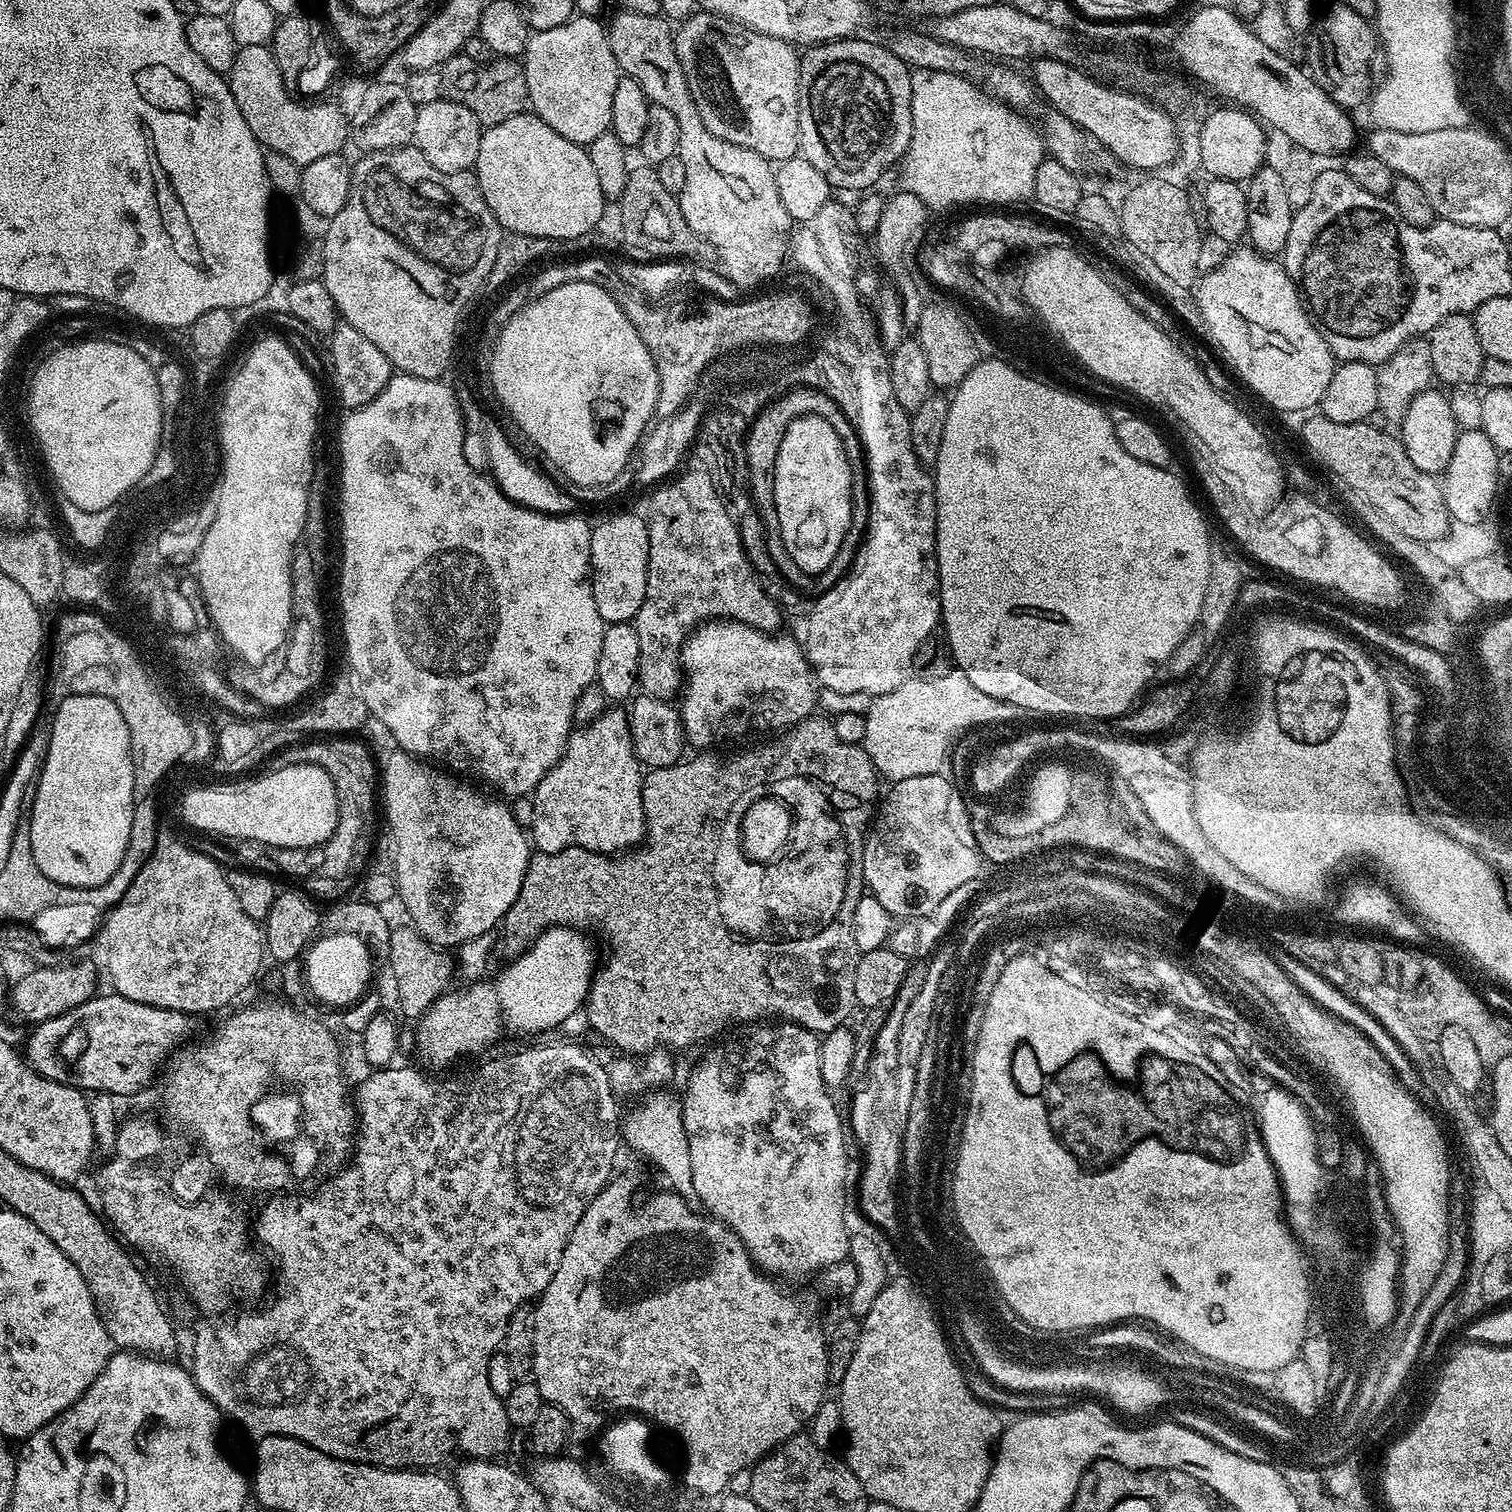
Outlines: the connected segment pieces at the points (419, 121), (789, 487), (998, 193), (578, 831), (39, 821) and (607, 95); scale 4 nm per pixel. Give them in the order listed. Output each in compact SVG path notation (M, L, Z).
M435 100L417 107L412 139L434 170L454 174L475 169L481 131L480 119L466 105L456 100Z
M795 416L788 436L782 436L780 461L774 462L774 506L780 508L780 537L788 551L788 559L801 573L817 576L824 572L838 554L847 527L851 524L851 469L843 444L830 423L818 416Z
M925 68L915 69L911 78L911 140L902 161L902 186L919 198L929 211L946 210L962 204L1018 204L1026 200L1033 199L1035 175L1038 166L1045 159L1046 153L1039 131L1032 127L1019 116L1015 109L1008 105L1001 104L1000 101L989 96L979 85L974 86L971 79L952 72L926 70Z
M605 710L594 722L577 727L569 735L559 762L542 777L535 792L531 793L530 840L536 852L582 848L585 852L620 854L627 849L624 848L627 844L639 845L645 839L644 811L640 797L642 765L632 749L627 715L623 711L612 711Z
M78 694L68 697L62 706L58 708L52 716L52 733L50 734L48 756L44 760L44 766L36 780L38 786L38 799L36 799L36 825L30 829L30 835L34 837L34 842L38 849L38 864L44 868L47 875L54 878L54 882L67 882L75 884L77 888L94 888L106 882L122 862L123 854L128 849L130 842L130 826L132 820L132 809L138 801L134 792L134 766L131 762L131 742L130 732L126 728L126 721L122 718L122 713L118 706L110 698L99 697L98 694Z
M576 14L571 20L562 22L562 26L554 26L541 32L533 31L522 57L531 111L542 118L542 122L546 122L550 130L558 130L562 138L570 138L570 142L585 146L594 142L598 134L611 129L610 106L614 103L614 86L618 86L622 75L610 50L605 25L598 21L600 20L596 16Z

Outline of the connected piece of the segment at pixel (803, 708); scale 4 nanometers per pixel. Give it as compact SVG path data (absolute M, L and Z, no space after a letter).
M709 620L697 627L680 647L680 667L682 669L682 691L678 696L680 720L684 724L692 724L694 720L708 720L702 716L714 716L720 712L728 712L730 706L764 706L770 708L770 714L788 714L788 718L800 718L810 715L816 708L816 692L818 685L813 677L812 669L808 666L808 657L804 655L801 641L792 636L780 636L771 632L761 632L758 628L751 628L748 624L740 624L737 620Z

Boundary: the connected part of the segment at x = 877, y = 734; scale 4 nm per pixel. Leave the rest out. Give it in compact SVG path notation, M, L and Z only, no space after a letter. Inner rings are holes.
M959 670L928 684L907 684L899 692L882 694L872 702L875 708L863 713L865 736L862 747L877 773L888 782L935 776L947 762L952 743L963 732L980 728L983 724L1008 724L1022 716L1021 708L990 698L990 694L982 694L982 690L978 690L978 686Z

